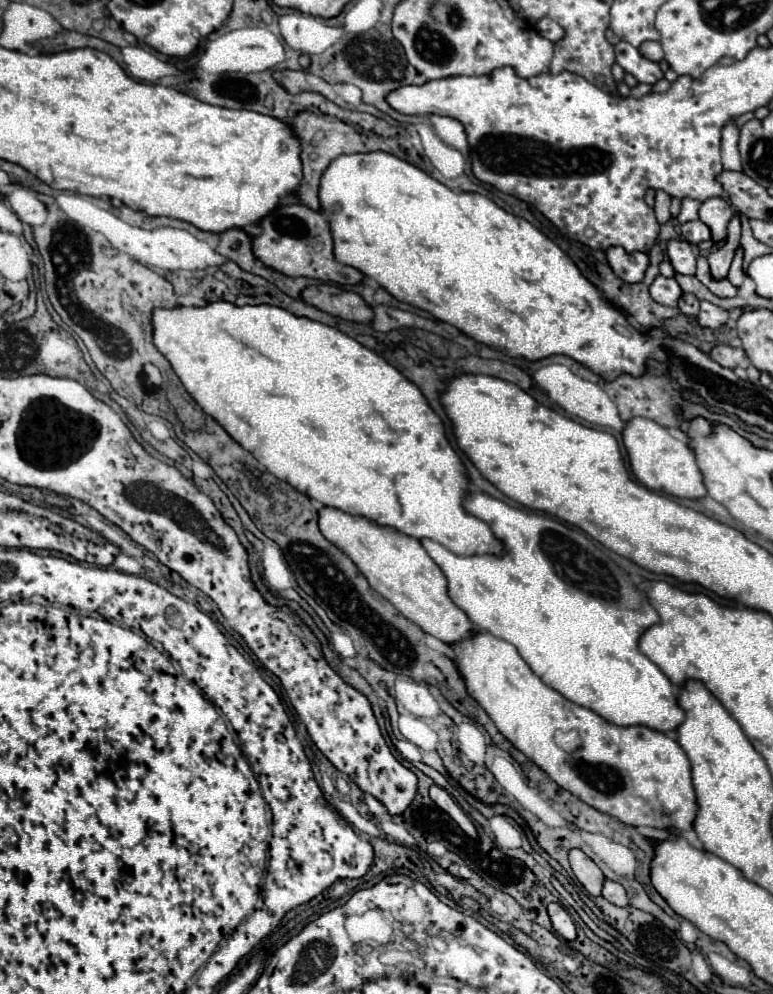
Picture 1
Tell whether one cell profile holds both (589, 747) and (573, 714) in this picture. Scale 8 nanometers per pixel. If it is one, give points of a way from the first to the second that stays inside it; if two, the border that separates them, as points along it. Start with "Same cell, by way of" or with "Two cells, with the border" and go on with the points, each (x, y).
Same cell, by way of (594, 737), (584, 715)

